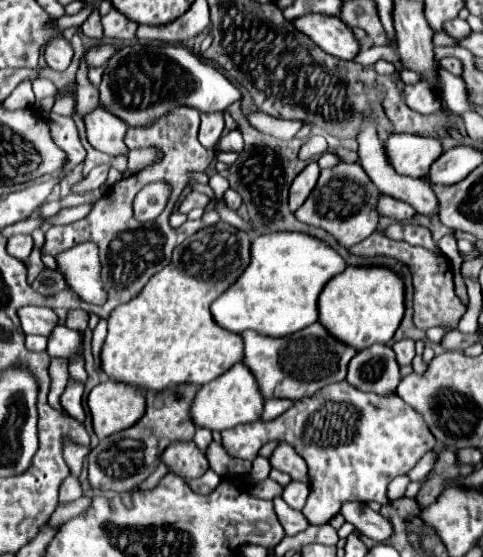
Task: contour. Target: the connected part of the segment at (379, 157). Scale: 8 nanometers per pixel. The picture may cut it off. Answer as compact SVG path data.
M371 120L365 122L363 132L359 134L359 140L357 140L357 142L359 142L359 150L357 150L357 154L359 154L359 164L363 166L363 170L367 172L367 176L371 176L373 184L375 184L383 194L389 194L389 196L393 196L393 198L397 198L397 200L403 200L403 202L411 204L417 214L423 214L423 216L427 216L427 218L433 218L433 216L439 214L439 200L437 200L435 192L431 190L431 186L429 186L425 180L421 180L421 178L409 178L409 176L399 176L399 174L389 166L387 156L385 156L385 150L383 150L383 142L377 138L377 134L375 134L375 124L371 124Z

